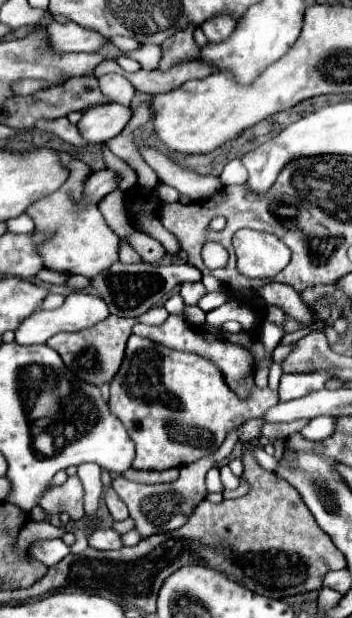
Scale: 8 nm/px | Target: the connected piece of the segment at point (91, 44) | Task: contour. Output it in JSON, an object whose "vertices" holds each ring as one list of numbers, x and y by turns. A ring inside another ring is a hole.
{"vertices":[[53,22,47,26,51,36,51,46,61,52,99,52,109,38,93,28,79,26,75,22]]}

